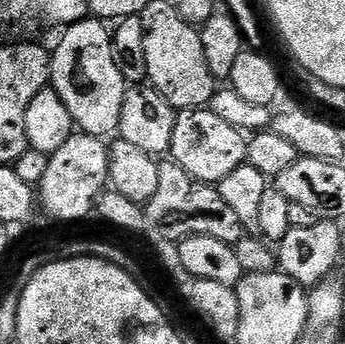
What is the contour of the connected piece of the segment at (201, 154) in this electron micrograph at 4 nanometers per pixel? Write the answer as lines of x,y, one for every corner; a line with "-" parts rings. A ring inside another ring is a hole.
206,107
184,108
175,118
169,156
193,178
217,186
237,166
247,163
247,141
248,137
240,129
229,126
225,118
217,118

